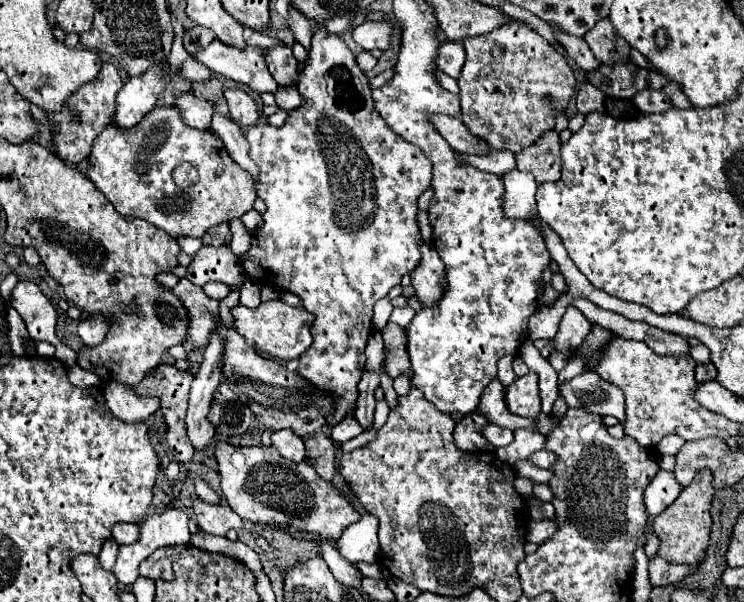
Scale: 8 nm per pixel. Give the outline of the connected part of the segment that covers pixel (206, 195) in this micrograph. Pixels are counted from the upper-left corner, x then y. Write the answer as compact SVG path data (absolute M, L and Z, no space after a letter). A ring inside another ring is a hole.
M173 106L153 108L141 120L141 124L137 124L137 128L131 128L125 132L117 128L105 128L93 142L93 152L89 154L89 160L87 160L87 176L123 218L147 220L149 224L165 230L173 238L177 236L201 238L211 226L229 222L233 218L241 218L247 210L253 208L253 202L257 198L253 192L251 176L227 156L221 140L217 136L211 136L209 130L187 128L181 122L179 110ZM181 162L191 162L199 170L199 182L185 190L175 186L171 176L173 168Z

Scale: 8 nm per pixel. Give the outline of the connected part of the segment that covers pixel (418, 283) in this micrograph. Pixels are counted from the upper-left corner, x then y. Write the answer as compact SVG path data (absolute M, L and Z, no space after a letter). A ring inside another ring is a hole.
M431 244L421 246L421 264L411 274L413 288L423 306L433 306L445 294L445 266Z

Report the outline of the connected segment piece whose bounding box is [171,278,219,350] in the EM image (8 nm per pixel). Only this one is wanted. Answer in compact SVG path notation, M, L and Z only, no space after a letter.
M181 278L179 284L171 290L185 310L189 312L189 342L193 350L205 348L209 344L209 336L215 328L215 314L219 310L219 300L211 300L205 296L201 286L191 284L189 280Z

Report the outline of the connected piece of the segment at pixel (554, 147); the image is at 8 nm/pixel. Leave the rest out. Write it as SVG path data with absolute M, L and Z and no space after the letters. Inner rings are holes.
M555 130L547 132L537 144L523 148L517 154L517 168L521 172L531 172L537 184L555 182L561 176L561 144Z

